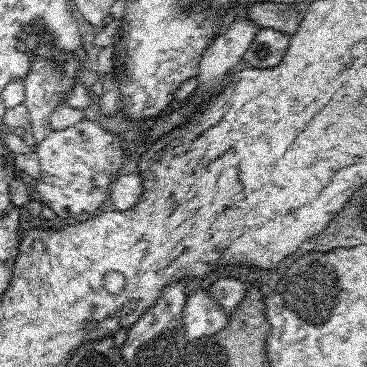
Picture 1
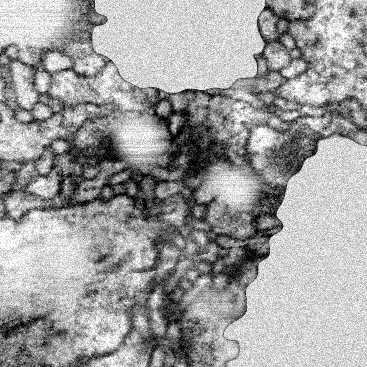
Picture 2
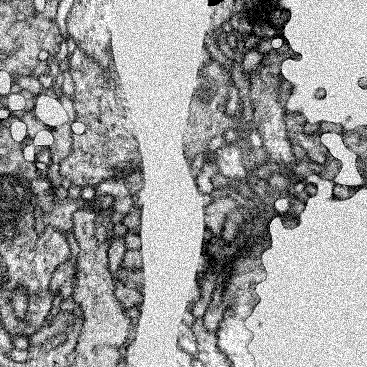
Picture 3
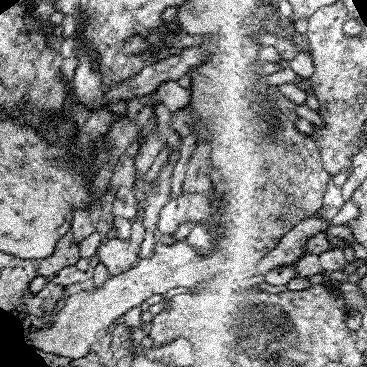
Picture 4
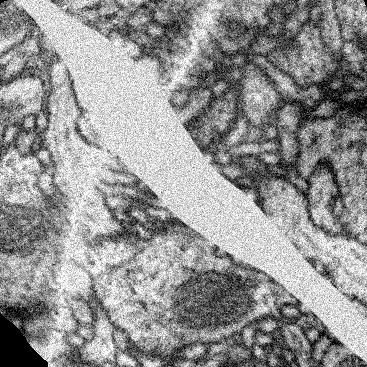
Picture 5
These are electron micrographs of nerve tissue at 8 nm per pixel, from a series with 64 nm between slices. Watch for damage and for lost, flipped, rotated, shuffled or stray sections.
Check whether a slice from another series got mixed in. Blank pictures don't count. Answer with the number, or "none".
1

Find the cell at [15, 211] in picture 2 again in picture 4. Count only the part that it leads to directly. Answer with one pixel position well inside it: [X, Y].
[82, 227]

